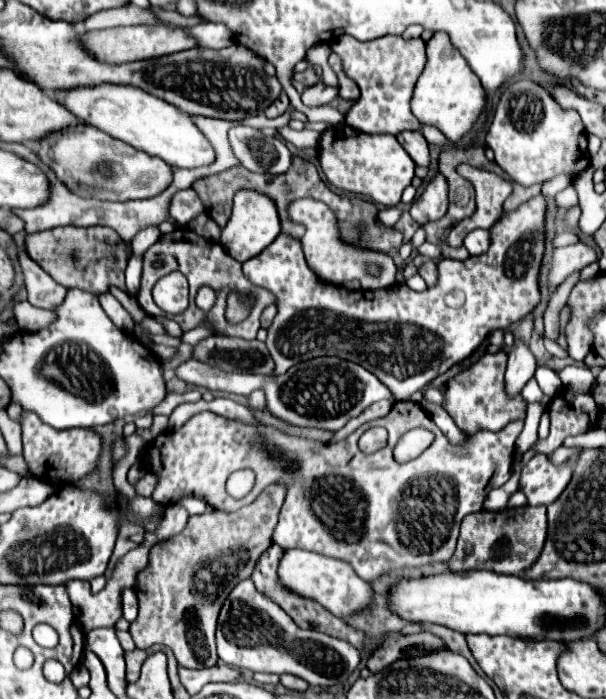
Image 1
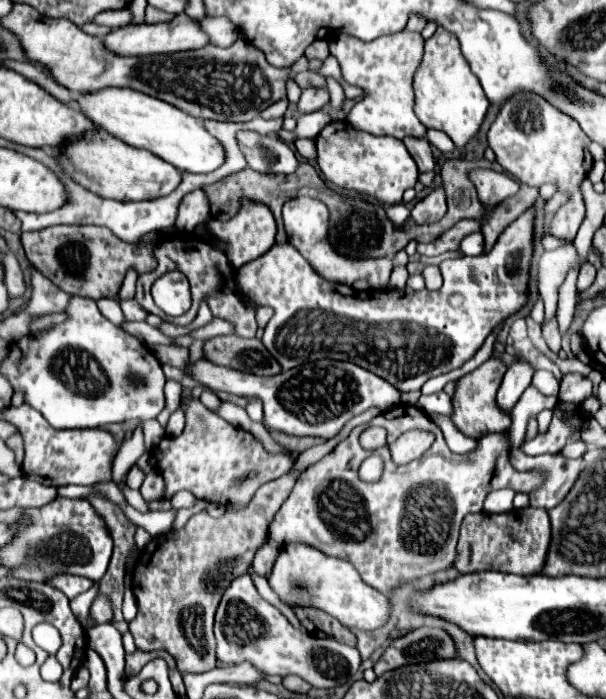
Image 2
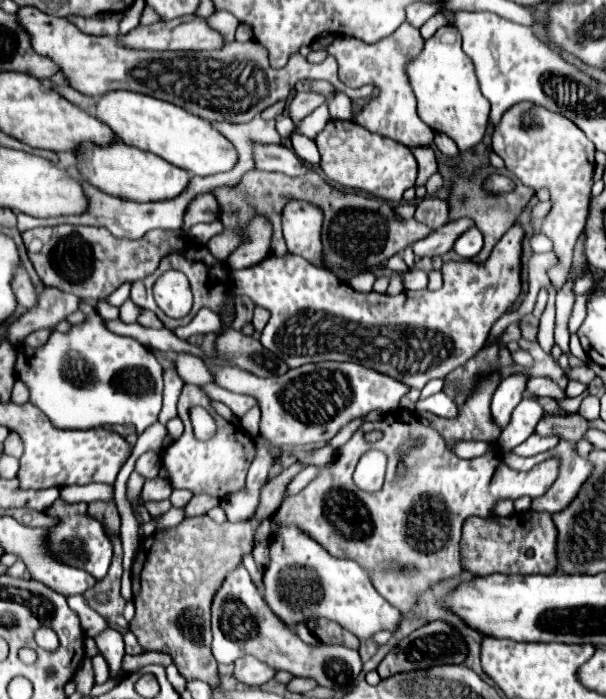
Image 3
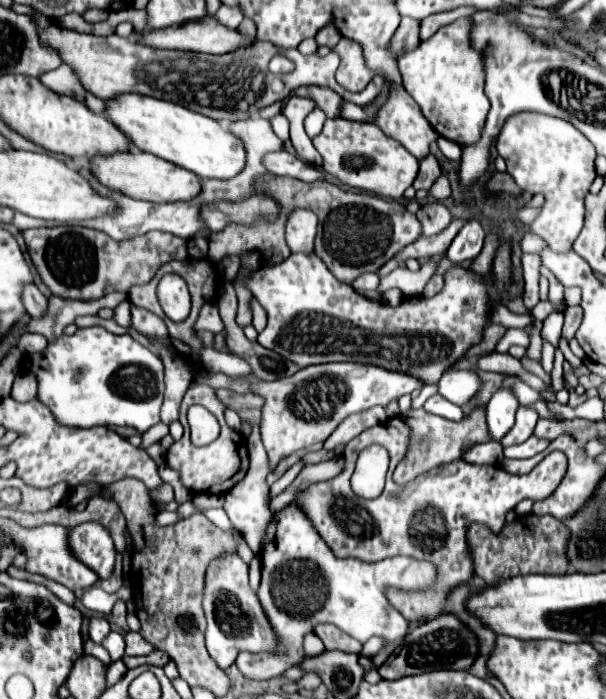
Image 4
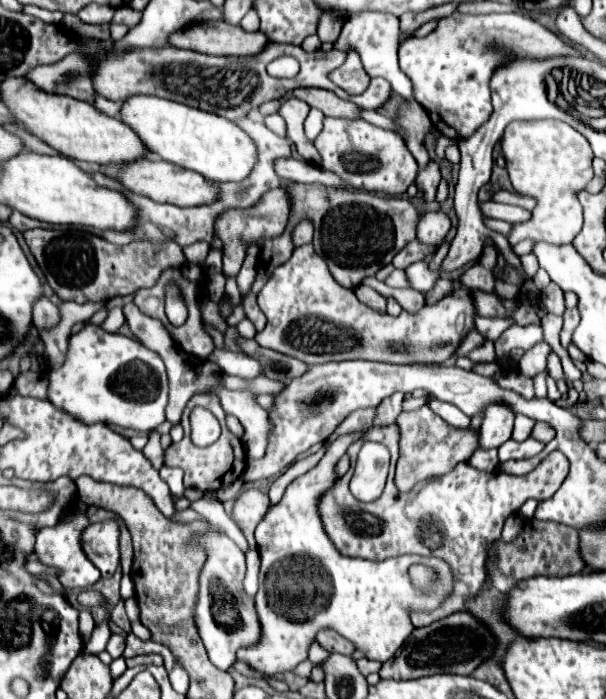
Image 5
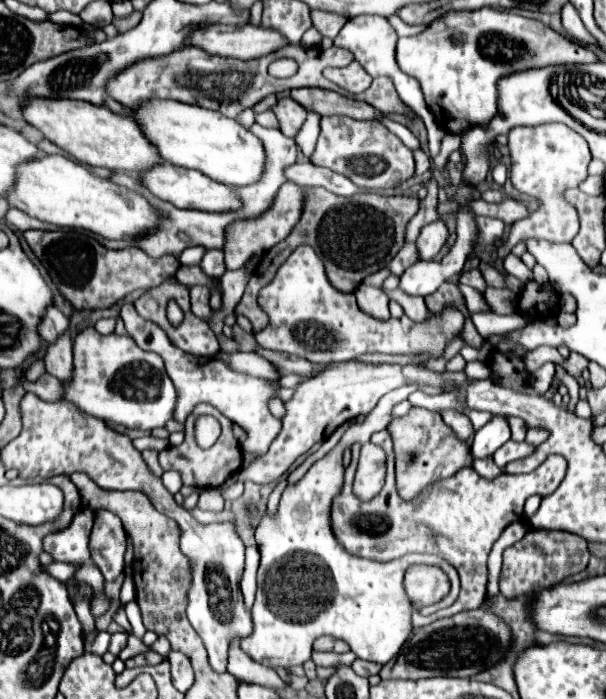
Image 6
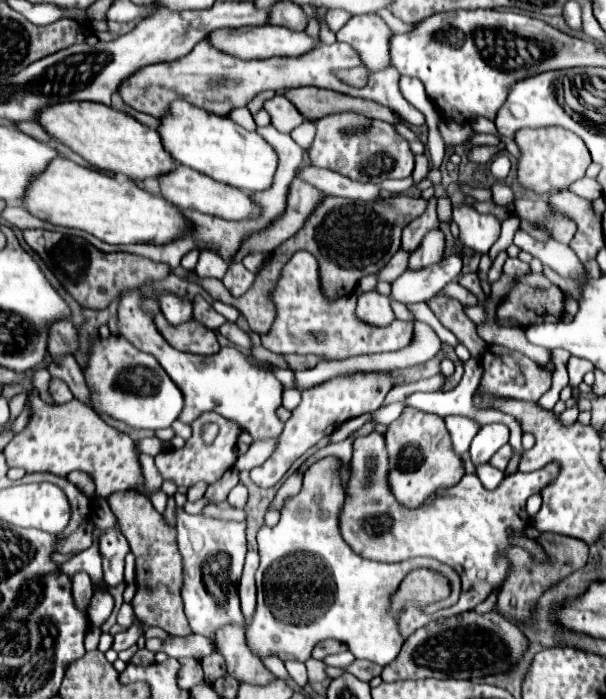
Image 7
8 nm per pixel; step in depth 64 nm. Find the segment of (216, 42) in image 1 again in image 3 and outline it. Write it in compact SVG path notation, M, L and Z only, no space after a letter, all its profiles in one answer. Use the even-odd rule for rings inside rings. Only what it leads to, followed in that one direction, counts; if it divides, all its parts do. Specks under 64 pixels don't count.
M216 12L216 14L208 16L206 20L208 20L210 28L214 28L216 32L220 32L224 44L234 42L234 32L238 28L238 20L232 14L228 14L228 12Z

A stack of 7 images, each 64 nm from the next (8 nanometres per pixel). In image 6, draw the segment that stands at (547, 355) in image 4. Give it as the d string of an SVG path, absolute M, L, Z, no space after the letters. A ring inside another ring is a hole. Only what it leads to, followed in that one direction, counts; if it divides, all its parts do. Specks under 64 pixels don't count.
M556 364L556 372L554 372L554 376L556 378L560 378L562 380L562 384L568 388L568 394L570 397L570 401L568 403L568 411L574 413L576 402L579 400L579 384L560 366L560 364Z

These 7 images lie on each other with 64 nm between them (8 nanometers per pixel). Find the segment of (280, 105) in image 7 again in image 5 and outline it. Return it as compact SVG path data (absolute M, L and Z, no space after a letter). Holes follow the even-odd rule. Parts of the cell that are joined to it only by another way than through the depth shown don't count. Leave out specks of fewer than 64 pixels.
M294 96L286 98L278 110L278 114L286 120L286 126L288 126L288 138L294 142L298 154L308 160L310 164L320 164L320 154L318 152L310 152L312 144L308 142L306 134L304 134L304 120L310 112L310 106Z

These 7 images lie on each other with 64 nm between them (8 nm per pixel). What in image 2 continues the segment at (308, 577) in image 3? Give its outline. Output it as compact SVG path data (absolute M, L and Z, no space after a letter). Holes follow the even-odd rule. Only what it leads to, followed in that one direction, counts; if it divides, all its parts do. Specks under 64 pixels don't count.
M286 544L280 550L270 576L270 586L290 608L294 608L296 604L320 608L338 618L348 628L358 626L362 630L374 630L384 626L390 614L384 596L368 586L348 560L330 558L306 544Z

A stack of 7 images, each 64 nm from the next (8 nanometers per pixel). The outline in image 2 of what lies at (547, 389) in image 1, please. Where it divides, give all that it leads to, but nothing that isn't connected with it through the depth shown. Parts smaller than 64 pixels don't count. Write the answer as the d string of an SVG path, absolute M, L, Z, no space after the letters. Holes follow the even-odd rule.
M536 370L532 384L536 384L536 388L538 388L542 394L546 394L546 396L558 396L560 382L558 382L558 380L554 378L554 374L548 372L548 370Z

